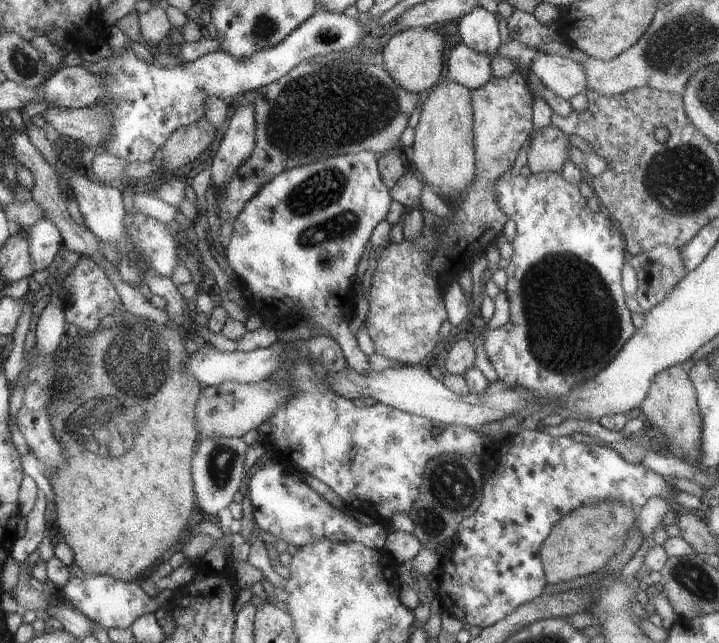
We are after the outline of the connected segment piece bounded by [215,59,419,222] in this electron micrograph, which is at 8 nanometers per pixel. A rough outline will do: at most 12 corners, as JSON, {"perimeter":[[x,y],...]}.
{"perimeter":[[377,62],[256,89],[221,222],[281,171],[400,148],[419,100]]}

